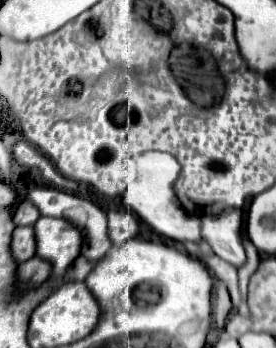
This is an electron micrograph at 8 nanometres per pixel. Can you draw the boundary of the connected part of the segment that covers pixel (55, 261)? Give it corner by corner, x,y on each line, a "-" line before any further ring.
39,217
33,229
37,241
35,255
51,263
53,271
49,279
59,279
79,257
81,233
69,221
57,217

